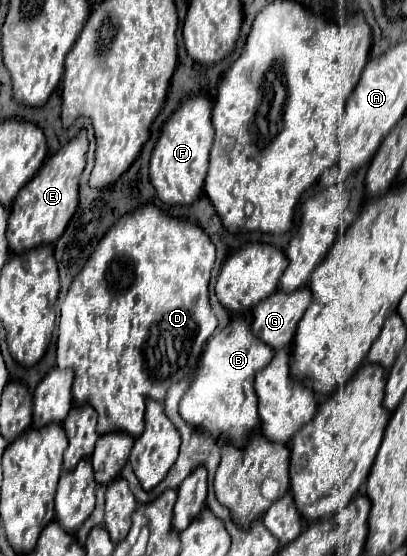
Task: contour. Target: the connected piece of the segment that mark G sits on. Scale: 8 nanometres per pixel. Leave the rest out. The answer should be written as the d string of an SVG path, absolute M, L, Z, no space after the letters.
M300 288L296 292L276 290L270 298L254 308L252 334L274 350L290 348L296 326L312 302L312 292Z

